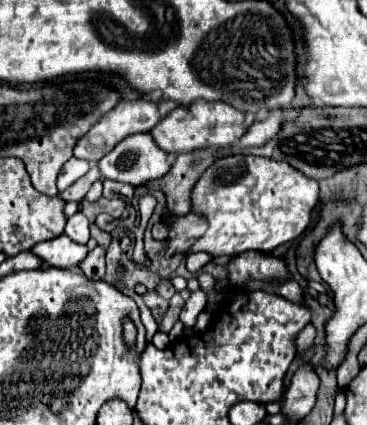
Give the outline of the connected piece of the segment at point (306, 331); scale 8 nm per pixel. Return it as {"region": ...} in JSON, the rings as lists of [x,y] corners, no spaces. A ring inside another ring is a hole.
{"region":[[[308,323],[308,325],[296,335],[296,341],[294,341],[294,345],[296,345],[296,353],[298,353],[298,355],[306,353],[306,351],[312,347],[314,337],[316,337],[316,331],[314,331],[312,323]]]}

